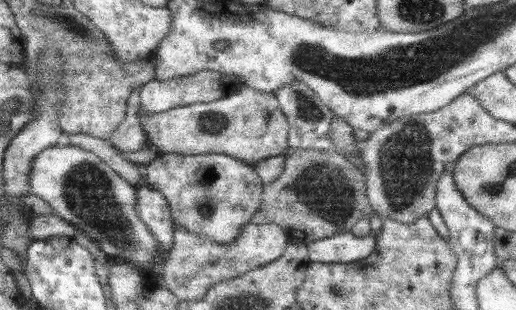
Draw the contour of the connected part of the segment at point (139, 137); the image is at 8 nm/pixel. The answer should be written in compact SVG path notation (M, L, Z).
M138 90L132 93L127 101L126 117L119 125L119 128L109 137L108 141L114 149L122 152L137 152L148 143L139 120L139 110L141 103L138 97Z

